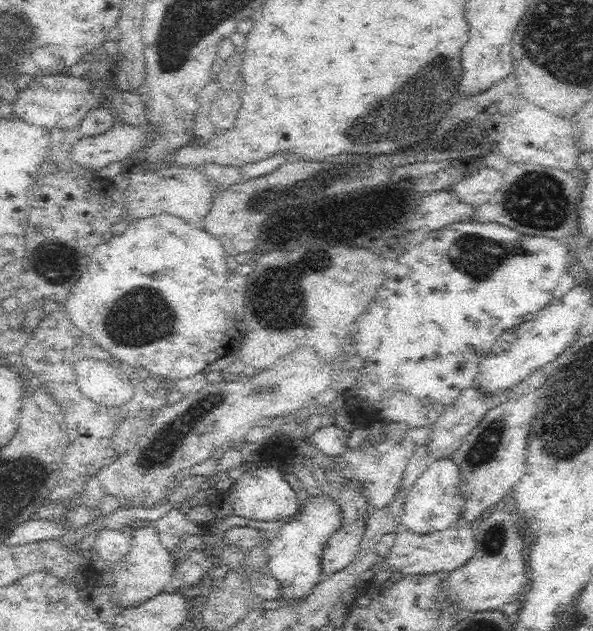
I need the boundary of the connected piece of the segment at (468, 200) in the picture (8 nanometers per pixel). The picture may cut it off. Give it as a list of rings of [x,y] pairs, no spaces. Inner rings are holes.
[[[480,165],[476,172],[470,172],[466,178],[457,182],[452,193],[462,204],[472,206],[482,204],[496,192],[500,175],[497,170]]]

